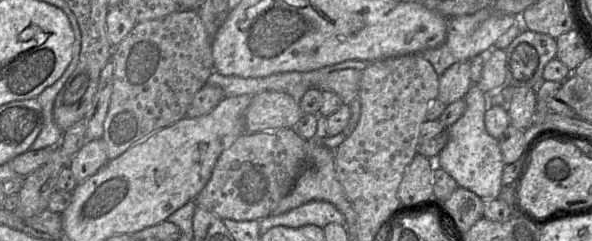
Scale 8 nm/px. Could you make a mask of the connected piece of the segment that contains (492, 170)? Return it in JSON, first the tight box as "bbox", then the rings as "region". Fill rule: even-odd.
{"bbox":[435,83,505,200],"region":[[[473,83],[464,100],[464,114],[449,128],[448,142],[435,159],[435,165],[446,171],[459,187],[468,189],[482,200],[498,199],[502,184],[505,163],[500,150],[499,139],[492,137],[485,128],[485,113],[489,106],[488,94],[484,93],[478,83]]]}

